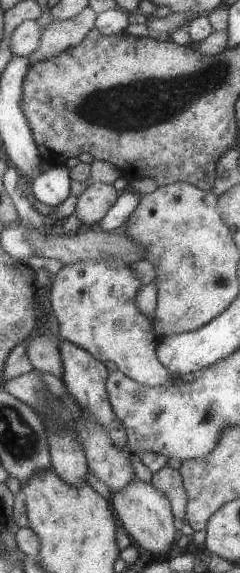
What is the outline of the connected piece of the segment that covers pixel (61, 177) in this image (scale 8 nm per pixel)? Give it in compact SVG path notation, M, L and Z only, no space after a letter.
M65 164L50 166L32 177L29 187L29 192L32 192L36 201L55 208L71 193L69 170Z

